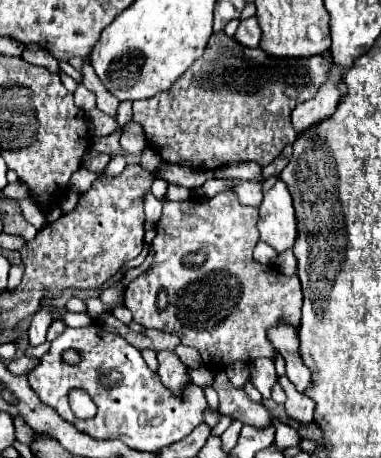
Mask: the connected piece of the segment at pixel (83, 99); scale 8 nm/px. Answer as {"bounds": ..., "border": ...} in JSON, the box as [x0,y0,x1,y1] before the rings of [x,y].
{"bounds":[75,85,95,111],"border":[[[79,85],[79,87],[75,89],[75,103],[77,103],[81,109],[91,111],[91,109],[95,107],[95,95],[93,95],[89,89],[85,89],[83,85]]]}

